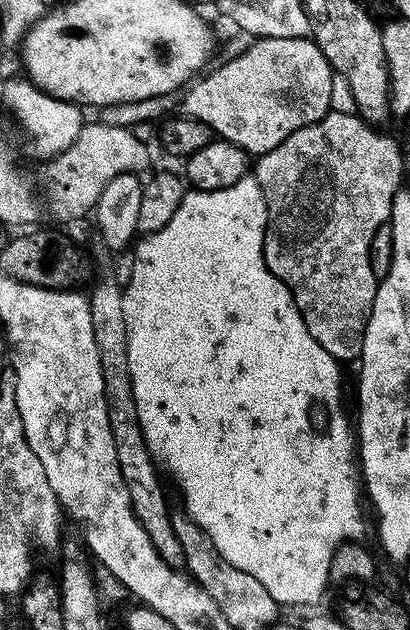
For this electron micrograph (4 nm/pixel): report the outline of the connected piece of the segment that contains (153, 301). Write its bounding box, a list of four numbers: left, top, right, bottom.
[122,177,366,607]

